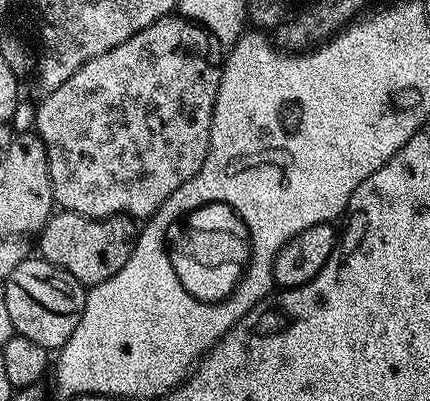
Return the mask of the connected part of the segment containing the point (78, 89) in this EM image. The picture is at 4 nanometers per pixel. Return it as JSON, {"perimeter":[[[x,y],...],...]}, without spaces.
{"perimeter":[[[183,16],[159,17],[126,43],[87,61],[37,107],[34,129],[44,140],[52,200],[61,210],[97,219],[117,215],[147,219],[202,167],[208,154],[220,69],[196,53],[200,45],[192,38],[191,28]]]}

